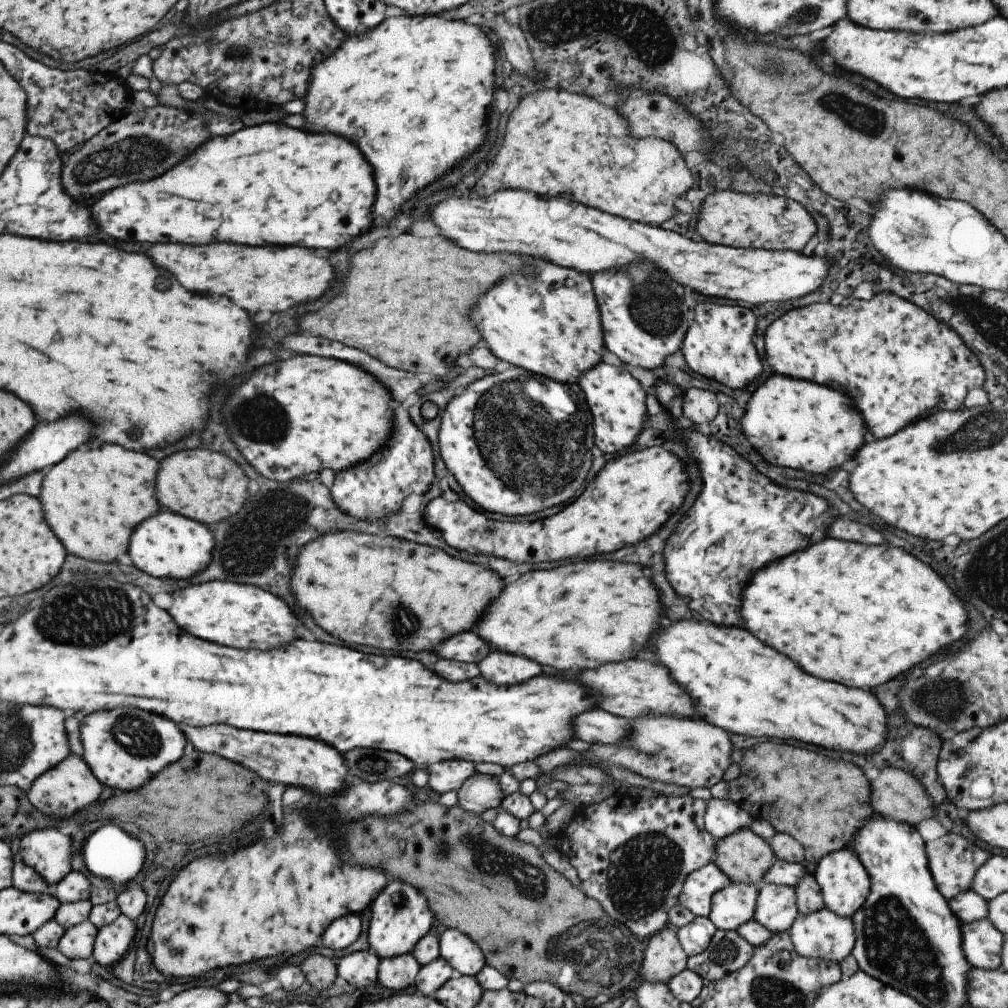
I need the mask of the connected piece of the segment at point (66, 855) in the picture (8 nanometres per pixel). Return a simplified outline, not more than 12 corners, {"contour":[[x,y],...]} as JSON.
{"contour":[[55,828],[19,838],[17,859],[55,886],[71,840]]}

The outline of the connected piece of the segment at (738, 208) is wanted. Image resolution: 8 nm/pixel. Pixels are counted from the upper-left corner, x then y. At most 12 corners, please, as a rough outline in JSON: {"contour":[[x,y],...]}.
{"contour":[[724,190],[696,214],[702,241],[800,252],[815,234],[799,203]]}

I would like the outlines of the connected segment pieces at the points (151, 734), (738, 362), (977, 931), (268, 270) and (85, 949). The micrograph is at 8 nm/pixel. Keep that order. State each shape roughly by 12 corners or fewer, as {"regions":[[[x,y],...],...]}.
{"regions":[[[133,708],[79,717],[104,787],[143,788],[181,758],[183,732]],[[699,303],[679,346],[695,374],[738,390],[761,363],[755,317]],[[986,918],[960,924],[960,948],[977,969],[999,969],[1001,935]],[[153,244],[189,292],[245,312],[311,302],[333,280],[299,246]],[[89,919],[63,931],[57,950],[89,958],[97,934]]]}

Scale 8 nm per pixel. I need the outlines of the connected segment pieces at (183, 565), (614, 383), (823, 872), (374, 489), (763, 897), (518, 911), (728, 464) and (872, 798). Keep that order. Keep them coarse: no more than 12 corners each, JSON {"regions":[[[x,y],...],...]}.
{"regions":[[[163,508],[127,544],[137,569],[174,584],[205,570],[207,525]],[[598,362],[574,380],[594,446],[629,448],[646,426],[645,391]],[[849,847],[810,867],[824,909],[850,918],[869,893]],[[401,406],[371,458],[334,472],[333,504],[357,520],[401,511],[433,482],[427,437]],[[758,885],[752,920],[769,933],[798,916],[794,888]],[[459,806],[353,822],[409,882],[523,984],[619,996],[641,940]],[[703,427],[701,490],[663,548],[703,620],[741,586],[827,537],[826,500],[777,488]],[[895,768],[869,782],[883,818],[916,826],[933,816],[917,780]]]}

